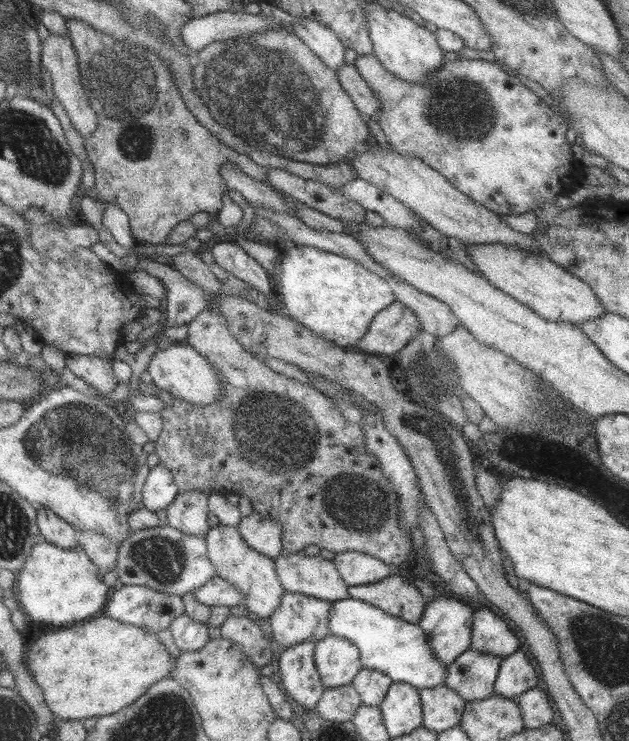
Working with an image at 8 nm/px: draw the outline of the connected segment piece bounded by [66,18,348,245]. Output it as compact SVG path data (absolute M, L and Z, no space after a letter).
M67 18L66 24L68 26L68 33L70 35L70 38L72 39L74 48L76 49L77 56L79 58L80 77L81 77L82 86L84 86L84 88L86 90L86 96L89 98L91 105L92 105L92 108L94 108L95 112L98 114L98 129L96 129L94 131L94 133L92 133L92 135L90 135L90 137L88 137L87 139L84 140L84 146L87 150L88 158L91 161L91 164L93 164L93 168L95 169L95 185L93 187L93 189L88 192L88 194L90 194L92 196L92 198L94 198L94 197L100 198L100 200L102 200L103 203L107 203L108 201L116 201L116 203L118 203L118 205L120 205L120 207L122 207L122 210L124 210L124 212L126 212L126 214L128 214L129 225L131 226L131 231L133 232L133 236L136 238L137 243L147 243L147 244L151 243L151 244L156 245L156 244L162 244L162 242L166 242L166 238L168 238L168 234L170 234L170 232L172 232L172 229L180 221L188 220L192 215L196 214L196 212L208 212L209 214L219 214L219 212L222 208L222 205L223 205L222 204L222 192L224 192L224 190L227 189L226 183L224 183L224 179L222 179L222 175L220 175L220 168L222 167L222 164L224 164L224 162L226 162L226 161L230 161L230 162L236 164L240 168L240 170L242 170L246 174L250 175L250 177L256 179L256 181L264 182L264 183L266 183L266 185L270 185L270 187L274 187L274 189L276 189L276 191L278 191L278 193L280 193L280 195L282 195L282 197L284 197L284 199L286 199L286 203L288 203L288 205L290 205L290 207L292 207L292 209L294 209L294 216L297 216L304 224L306 224L306 226L310 226L310 228L315 228L316 230L324 230L326 232L344 233L344 232L346 232L346 230L348 230L348 225L342 219L332 218L331 216L328 216L327 214L324 214L323 212L316 210L315 208L310 208L310 206L306 206L306 204L302 204L302 202L298 202L298 200L296 200L296 198L292 198L292 196L290 196L288 194L284 194L284 192L281 192L280 190L278 190L278 188L276 188L276 186L272 186L272 184L270 184L270 182L268 182L268 180L266 180L266 171L268 171L268 167L260 166L258 163L254 162L254 160L252 160L252 158L250 158L250 156L248 156L247 154L242 154L241 152L236 152L236 150L234 150L233 148L230 148L230 146L226 146L226 144L224 144L222 141L220 141L220 139L216 138L216 136L214 136L204 125L202 125L202 123L200 121L198 121L196 116L194 116L194 113L192 111L190 111L190 109L188 109L188 107L186 106L186 103L184 102L184 99L182 98L182 95L180 94L180 91L178 91L178 89L176 89L176 85L173 82L173 75L171 74L170 69L168 69L168 63L164 63L164 59L160 58L160 55L158 55L158 53L156 53L156 51L150 51L150 50L146 49L146 47L138 47L138 45L134 45L134 43L128 43L128 41L126 41L126 39L117 39L116 37L114 37L114 35L104 33L104 31L100 31L98 29L94 29L94 27L88 25L88 23L86 23L86 21L84 21L84 20Z

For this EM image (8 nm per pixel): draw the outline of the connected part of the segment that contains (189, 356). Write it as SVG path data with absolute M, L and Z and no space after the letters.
M174 342L165 350L157 350L148 366L154 384L168 391L171 396L194 405L214 403L218 395L222 395L222 384L214 368L189 345Z

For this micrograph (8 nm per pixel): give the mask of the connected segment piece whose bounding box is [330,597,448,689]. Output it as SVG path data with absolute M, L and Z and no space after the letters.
M354 598L332 601L330 635L346 638L358 647L364 667L386 673L393 682L411 684L419 689L434 688L446 681L447 667L430 648L430 640L418 626L386 614L377 606Z

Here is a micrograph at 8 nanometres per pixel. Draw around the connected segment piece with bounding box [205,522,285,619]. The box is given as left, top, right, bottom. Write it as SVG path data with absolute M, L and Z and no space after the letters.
M220 522L210 528L205 542L207 556L210 558L211 566L214 566L215 574L226 579L242 592L244 603L250 613L254 612L265 619L271 617L280 606L280 600L285 593L280 578L278 578L274 559L250 548L242 540L238 526L228 526Z

